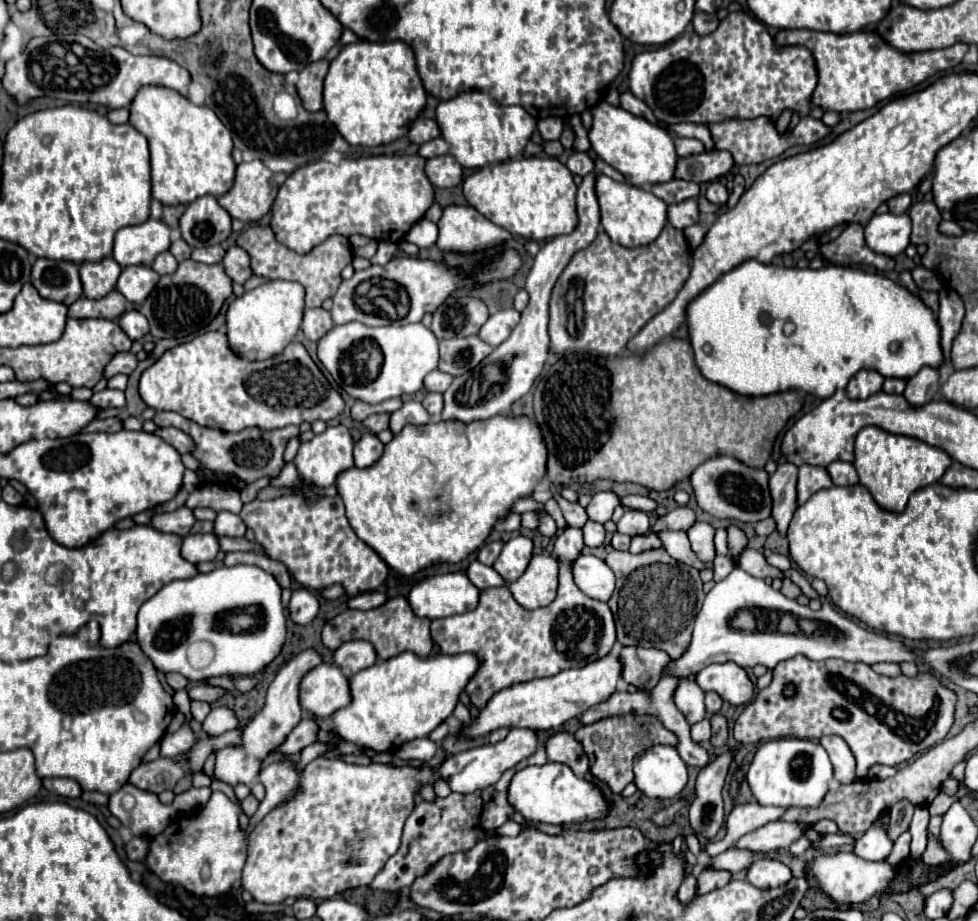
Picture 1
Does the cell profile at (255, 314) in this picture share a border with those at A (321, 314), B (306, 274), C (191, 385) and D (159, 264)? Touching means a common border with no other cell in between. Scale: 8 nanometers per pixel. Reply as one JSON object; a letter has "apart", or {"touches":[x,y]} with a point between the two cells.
{"A":{"touches":[302,320]},"B":{"touches":[295,282]},"C":{"touches":[249,357]},"D":"apart"}

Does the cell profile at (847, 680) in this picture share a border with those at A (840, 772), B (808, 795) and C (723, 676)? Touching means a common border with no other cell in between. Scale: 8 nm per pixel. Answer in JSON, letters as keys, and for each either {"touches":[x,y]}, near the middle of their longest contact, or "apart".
{"A":{"touches":[847,746]},"B":{"touches":[787,737]},"C":{"touches":[752,698]}}

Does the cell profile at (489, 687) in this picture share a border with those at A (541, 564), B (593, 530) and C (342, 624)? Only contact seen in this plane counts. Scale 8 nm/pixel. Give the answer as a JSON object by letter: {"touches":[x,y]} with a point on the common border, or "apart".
{"A":{"touches":[556,590]},"B":{"touches":[582,537]},"C":{"touches":[430,632]}}

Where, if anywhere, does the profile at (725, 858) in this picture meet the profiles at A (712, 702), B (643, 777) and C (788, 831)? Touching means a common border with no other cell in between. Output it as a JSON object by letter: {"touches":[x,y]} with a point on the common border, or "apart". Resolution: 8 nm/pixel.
{"A":"apart","B":"apart","C":{"touches":[749,849]}}

